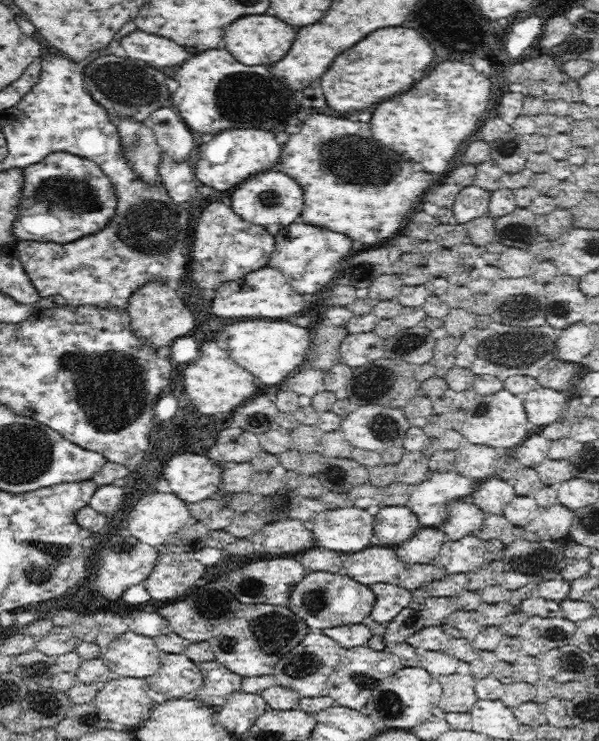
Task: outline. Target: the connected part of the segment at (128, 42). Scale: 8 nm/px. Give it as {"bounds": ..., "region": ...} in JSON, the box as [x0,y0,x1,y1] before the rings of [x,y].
{"bounds":[119,29,186,68],"region":[[[138,29],[124,36],[119,45],[126,51],[127,57],[144,61],[156,68],[176,66],[186,60],[186,50],[176,42],[170,42],[170,38]]]}

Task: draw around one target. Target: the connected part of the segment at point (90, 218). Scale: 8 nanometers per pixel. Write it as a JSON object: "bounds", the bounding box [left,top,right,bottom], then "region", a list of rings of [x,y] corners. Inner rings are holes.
{"bounds":[14,152,118,245],"region":[[[67,152],[48,154],[44,160],[22,169],[24,186],[14,236],[20,241],[38,241],[59,245],[102,231],[118,204],[110,177],[94,161]]]}

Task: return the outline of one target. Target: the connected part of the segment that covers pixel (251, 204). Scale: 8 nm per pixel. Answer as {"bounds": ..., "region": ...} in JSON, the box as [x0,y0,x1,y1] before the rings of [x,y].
{"bounds":[232,172,304,235],"region":[[[285,172],[256,173],[256,176],[253,175],[252,178],[247,178],[245,181],[238,183],[238,188],[232,194],[232,208],[244,220],[260,224],[270,234],[275,235],[280,229],[286,228],[288,224],[292,224],[300,216],[300,212],[304,208],[302,190],[294,182],[294,179],[290,178],[290,175]]]}

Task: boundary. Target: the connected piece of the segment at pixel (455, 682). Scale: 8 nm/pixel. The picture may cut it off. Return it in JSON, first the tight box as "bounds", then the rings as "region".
{"bounds":[440,674,477,712],"region":[[[450,674],[450,676],[440,676],[441,688],[444,688],[444,694],[441,694],[440,703],[445,712],[469,712],[477,701],[475,693],[475,684],[470,674]]]}

